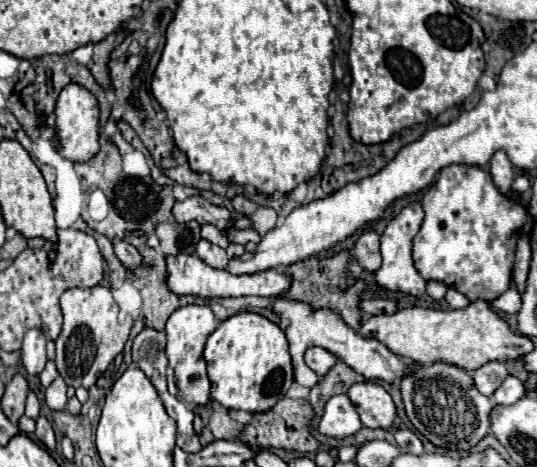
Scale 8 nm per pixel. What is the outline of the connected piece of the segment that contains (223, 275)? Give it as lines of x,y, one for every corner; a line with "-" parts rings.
180,254
168,256
168,288
176,294
192,294
200,298
242,298
242,296
278,296
290,286
290,278
284,276
280,270
268,268
254,274
232,274
228,270
214,270
206,266
198,256

